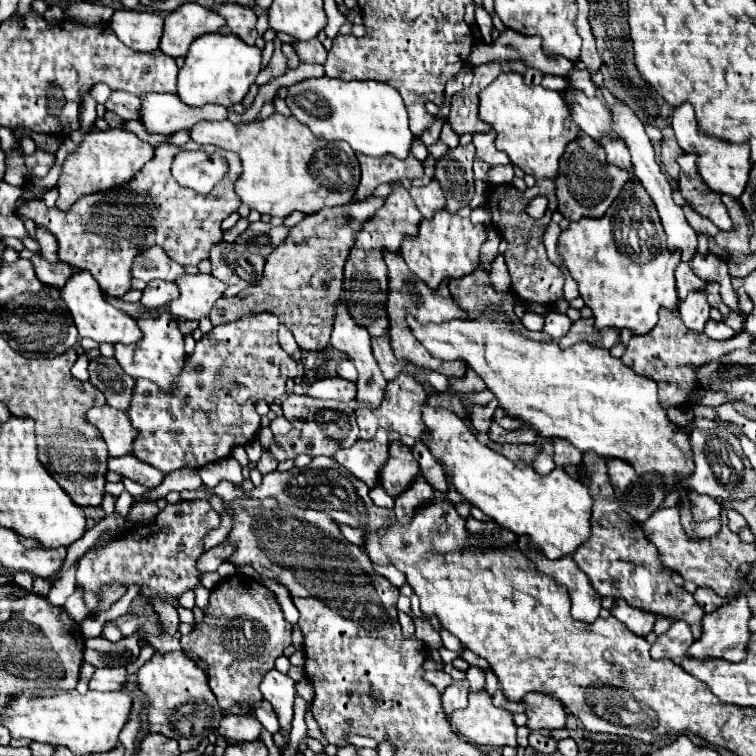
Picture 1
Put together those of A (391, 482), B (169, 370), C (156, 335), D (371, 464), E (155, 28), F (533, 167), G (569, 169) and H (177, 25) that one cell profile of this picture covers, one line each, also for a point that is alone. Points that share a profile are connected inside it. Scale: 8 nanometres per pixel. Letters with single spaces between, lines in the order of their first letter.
A
B C
D
E
F
G
H

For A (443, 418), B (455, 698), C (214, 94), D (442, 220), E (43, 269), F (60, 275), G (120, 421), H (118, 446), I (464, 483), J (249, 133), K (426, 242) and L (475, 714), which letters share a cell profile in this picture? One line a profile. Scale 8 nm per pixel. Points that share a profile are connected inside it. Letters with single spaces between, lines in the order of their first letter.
A I
B
C
D K
E F
G H
J
L

